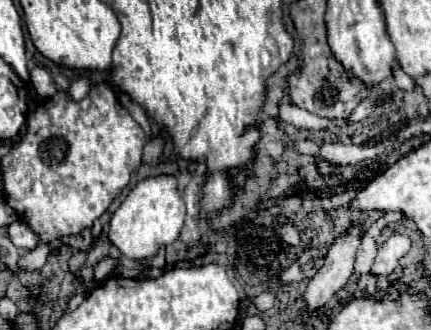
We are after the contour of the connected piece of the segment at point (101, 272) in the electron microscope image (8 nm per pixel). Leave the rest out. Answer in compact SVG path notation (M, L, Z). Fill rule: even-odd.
M106 257L106 259L96 267L94 279L96 279L96 281L104 281L106 277L110 277L110 273L112 273L116 267L118 267L118 261L112 259L112 257Z

